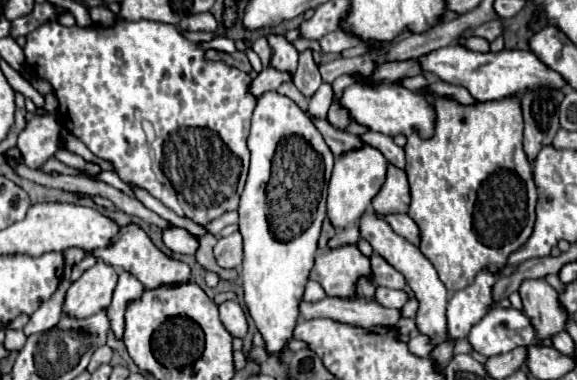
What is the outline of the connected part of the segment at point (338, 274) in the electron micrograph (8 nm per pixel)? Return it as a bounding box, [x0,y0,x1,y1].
[309,246,371,298]

